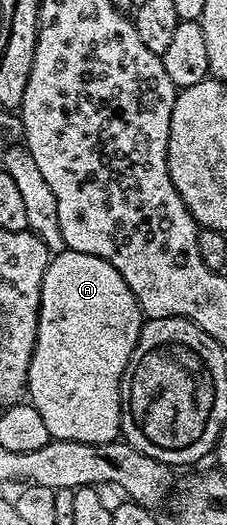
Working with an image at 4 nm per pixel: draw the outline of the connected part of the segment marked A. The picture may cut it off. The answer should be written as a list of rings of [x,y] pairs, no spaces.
[[[63,248],[62,253],[55,252],[48,263],[48,271],[44,271],[44,283],[40,287],[40,315],[38,316],[38,330],[36,331],[36,343],[32,351],[32,363],[28,367],[28,401],[40,411],[44,418],[45,425],[48,426],[51,438],[56,441],[75,441],[76,443],[108,443],[109,441],[119,440],[122,431],[122,400],[120,399],[120,387],[122,376],[128,367],[128,359],[138,342],[138,336],[144,324],[144,314],[138,305],[136,295],[124,283],[124,275],[112,267],[104,259],[96,255],[88,255],[80,251],[72,251]]]

